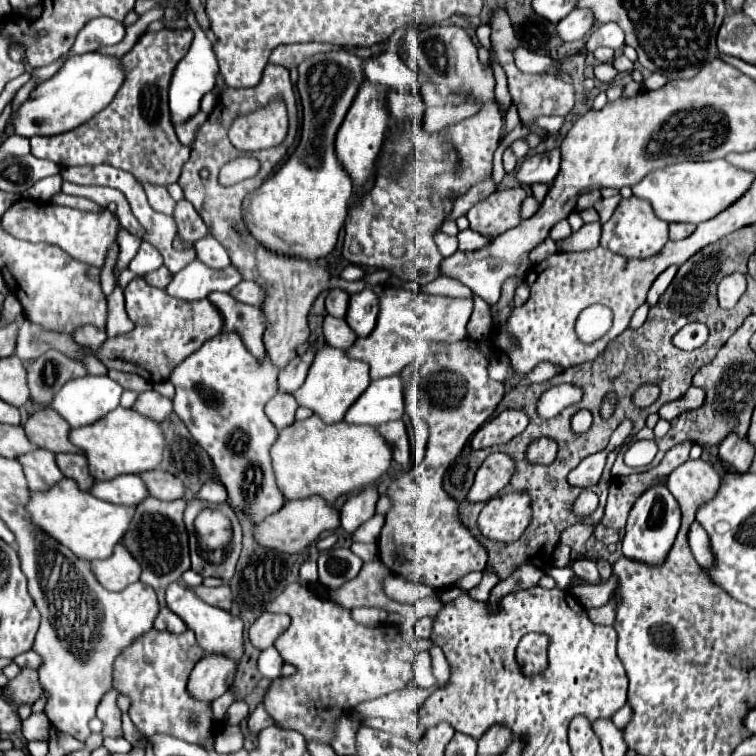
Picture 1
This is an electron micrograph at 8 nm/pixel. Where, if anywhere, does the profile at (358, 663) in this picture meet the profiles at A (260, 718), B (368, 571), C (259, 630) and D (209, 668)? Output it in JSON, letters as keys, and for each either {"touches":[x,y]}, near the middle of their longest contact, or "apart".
{"A":{"touches":[267,710]},"B":{"touches":[337,603]},"C":{"touches":[289,624]},"D":"apart"}

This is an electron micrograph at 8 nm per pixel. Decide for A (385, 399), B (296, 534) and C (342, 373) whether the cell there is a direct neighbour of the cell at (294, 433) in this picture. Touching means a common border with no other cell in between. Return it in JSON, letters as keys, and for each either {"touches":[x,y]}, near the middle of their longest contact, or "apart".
{"A":{"touches":[361,423]},"B":{"touches":[310,495]},"C":{"touches":[325,421]}}

